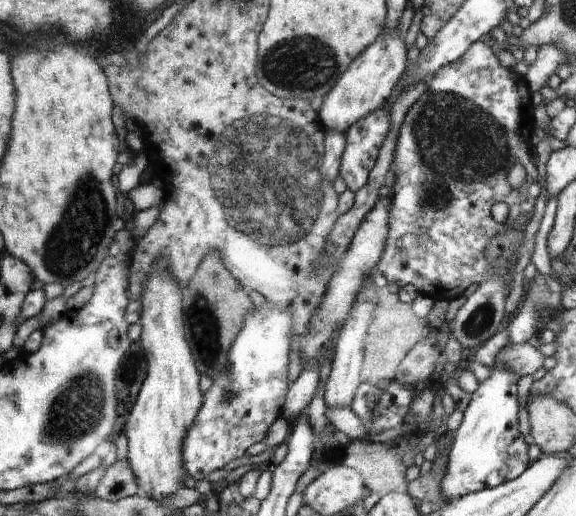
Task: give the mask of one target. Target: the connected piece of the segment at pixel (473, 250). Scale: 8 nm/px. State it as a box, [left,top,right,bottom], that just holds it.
[376,40,540,302]

